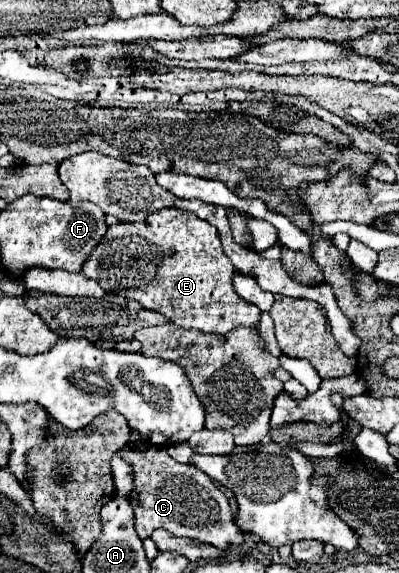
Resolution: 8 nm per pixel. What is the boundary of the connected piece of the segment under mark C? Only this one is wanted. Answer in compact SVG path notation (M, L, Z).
M151 446L147 456L139 456L131 448L123 452L123 458L135 468L135 490L131 492L129 502L135 510L135 528L141 540L149 538L153 530L165 528L175 536L193 538L221 550L243 544L243 530L233 522L229 500L205 472L189 464L179 464L163 446Z

